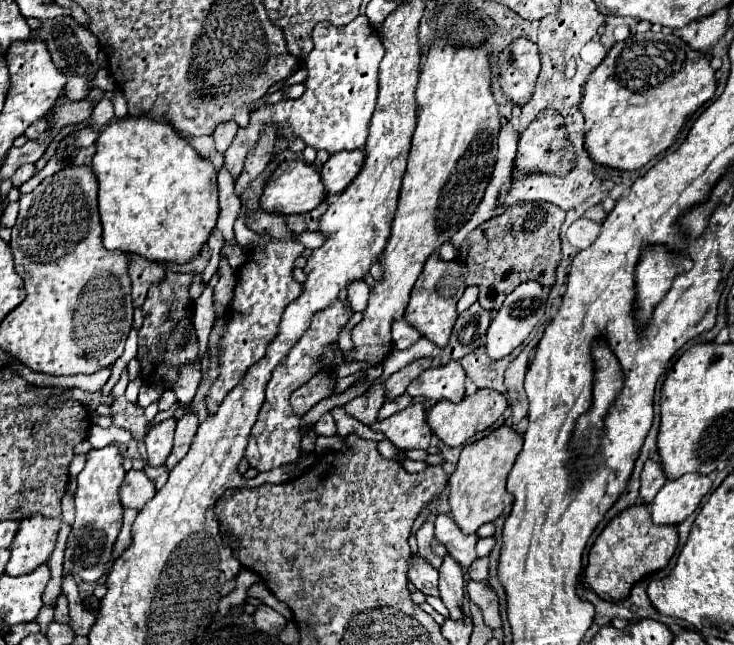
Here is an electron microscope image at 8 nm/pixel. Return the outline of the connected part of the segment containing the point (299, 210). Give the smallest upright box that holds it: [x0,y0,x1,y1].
[260,160,324,214]

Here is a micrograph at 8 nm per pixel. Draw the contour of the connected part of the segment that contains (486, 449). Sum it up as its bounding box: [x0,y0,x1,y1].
[448,424,522,534]

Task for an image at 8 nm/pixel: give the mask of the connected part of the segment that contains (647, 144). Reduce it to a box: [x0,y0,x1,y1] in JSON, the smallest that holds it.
[580,32,716,170]

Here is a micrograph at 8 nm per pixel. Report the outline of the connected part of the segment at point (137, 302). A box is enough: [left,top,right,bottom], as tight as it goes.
[128,254,166,306]

